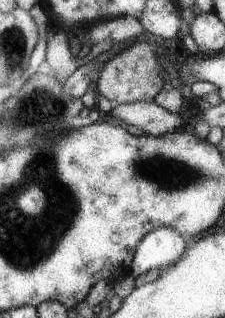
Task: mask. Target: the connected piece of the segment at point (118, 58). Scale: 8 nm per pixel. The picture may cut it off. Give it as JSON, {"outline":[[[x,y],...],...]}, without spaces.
{"outline":[[[132,43],[127,49],[119,51],[112,59],[109,59],[101,69],[95,87],[101,98],[109,100],[114,105],[126,104],[136,101],[152,101],[153,97],[159,93],[163,81],[161,73],[157,69],[157,49],[165,51],[161,45],[151,45],[151,43]]]}

